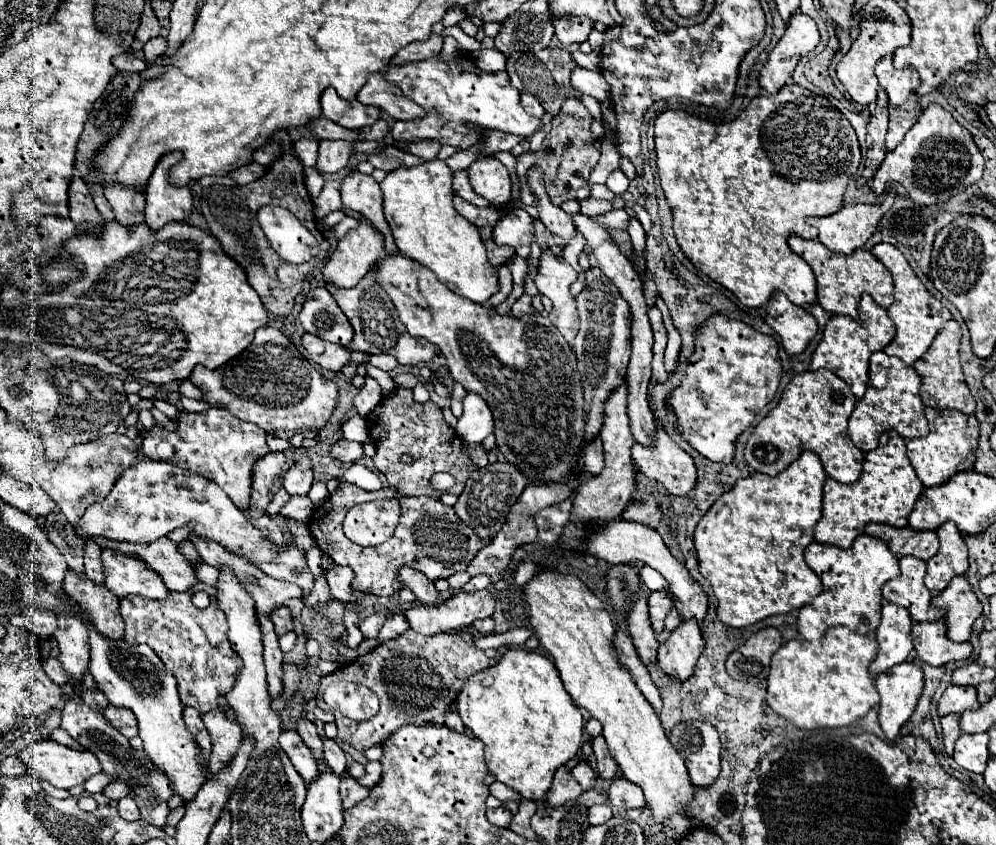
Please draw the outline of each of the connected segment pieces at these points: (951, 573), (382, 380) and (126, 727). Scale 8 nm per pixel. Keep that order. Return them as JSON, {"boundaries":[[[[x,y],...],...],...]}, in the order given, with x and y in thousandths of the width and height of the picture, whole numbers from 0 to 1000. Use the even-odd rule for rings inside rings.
{"boundaries":[[[[950,617],[940,631],[944,636],[944,650],[932,664],[932,678],[930,678],[930,695],[936,702],[948,699],[954,685],[968,680],[972,673],[972,654],[968,636],[960,626],[960,621],[956,617]]],[[[367,430],[367,434],[368,443],[379,450],[383,457],[384,471],[389,470],[391,466],[393,467],[397,460],[393,445],[389,440],[373,433],[371,430]]],[[[106,837],[104,839],[104,849],[108,851],[108,856],[118,863],[122,870],[137,872],[139,870],[139,860],[137,860],[137,849],[133,846],[133,841],[129,839],[116,839],[116,837]]]]}

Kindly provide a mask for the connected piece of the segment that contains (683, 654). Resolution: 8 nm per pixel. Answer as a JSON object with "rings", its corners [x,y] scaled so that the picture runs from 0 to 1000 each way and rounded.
{"rings":[[[689,733],[677,747],[673,747],[673,754],[667,761],[663,761],[661,789],[669,799],[687,806],[695,799],[705,768],[707,759],[703,751],[703,740],[699,733]]]}

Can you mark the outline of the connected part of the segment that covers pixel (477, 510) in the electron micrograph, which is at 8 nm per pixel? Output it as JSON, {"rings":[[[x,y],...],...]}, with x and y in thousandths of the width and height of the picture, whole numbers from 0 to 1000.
{"rings":[[[506,546],[492,548],[486,555],[474,557],[466,581],[460,586],[456,605],[466,619],[470,619],[478,628],[478,633],[482,638],[494,638],[506,621],[506,614],[508,614],[514,595],[518,595],[518,591],[522,588],[522,583],[526,581],[528,574],[530,574],[530,569],[512,548],[506,548]]]}

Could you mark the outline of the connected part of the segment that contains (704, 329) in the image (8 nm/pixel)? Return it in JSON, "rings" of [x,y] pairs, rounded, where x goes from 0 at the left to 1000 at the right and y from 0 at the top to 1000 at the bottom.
{"rings":[[[729,373],[713,375],[699,394],[699,413],[689,434],[689,449],[673,470],[687,520],[713,546],[733,548],[739,517],[777,472],[783,441],[781,406],[773,396]]]}

